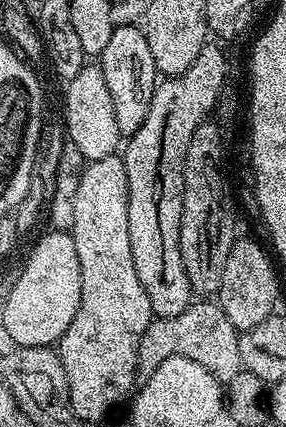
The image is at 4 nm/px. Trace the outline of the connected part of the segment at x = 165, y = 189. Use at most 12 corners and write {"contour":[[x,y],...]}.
{"contour":[[209,48],[164,77],[123,148],[135,274],[156,318],[191,303],[185,135],[227,80]]}

